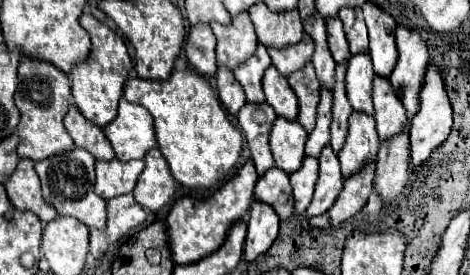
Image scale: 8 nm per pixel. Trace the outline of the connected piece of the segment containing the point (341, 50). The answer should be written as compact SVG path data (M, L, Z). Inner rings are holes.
M327 17L327 41L329 41L329 49L333 53L333 59L337 63L341 63L343 59L349 59L351 53L349 53L349 43L345 39L345 33L343 33L343 25L337 17Z

